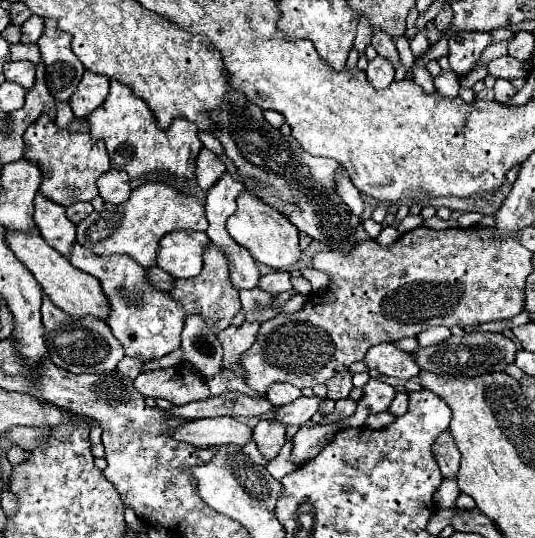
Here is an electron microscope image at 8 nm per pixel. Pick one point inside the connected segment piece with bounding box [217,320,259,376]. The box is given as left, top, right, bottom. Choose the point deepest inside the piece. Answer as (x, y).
(235, 340)

